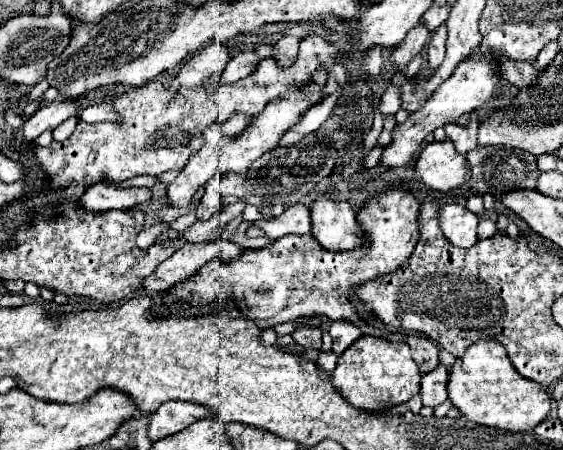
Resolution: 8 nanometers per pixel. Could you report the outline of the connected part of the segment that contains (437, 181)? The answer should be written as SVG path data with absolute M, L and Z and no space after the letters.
M450 139L428 143L418 157L414 177L434 191L450 191L466 181L470 167L464 155L460 155Z

